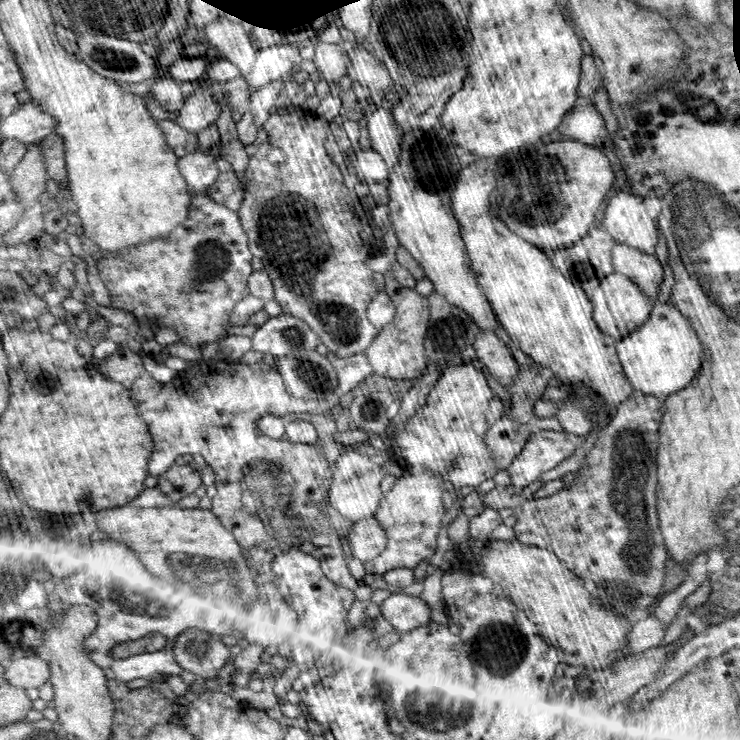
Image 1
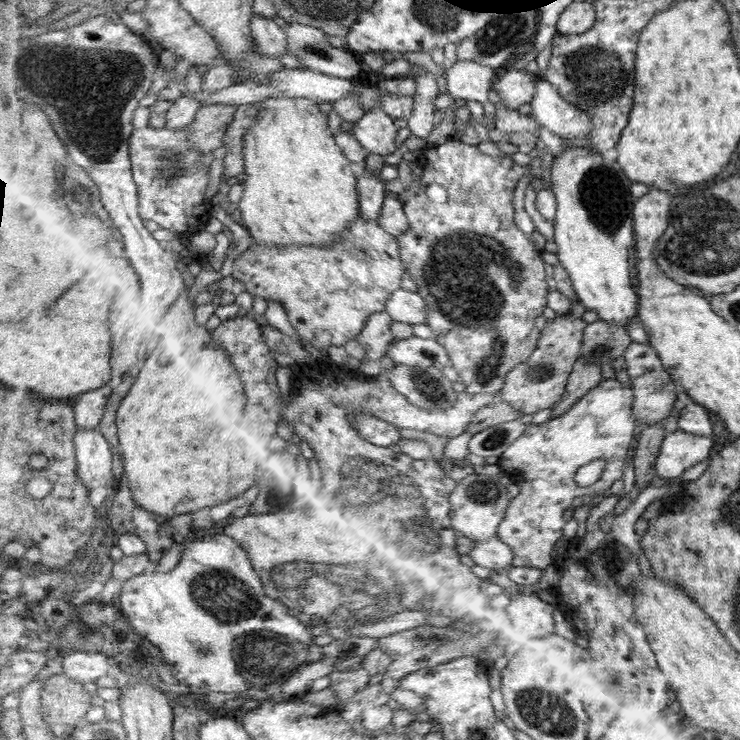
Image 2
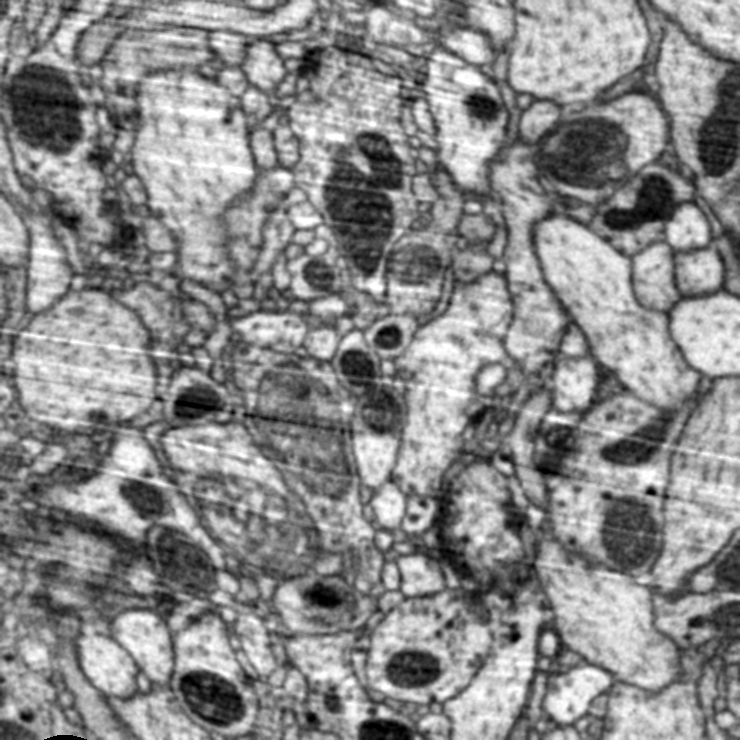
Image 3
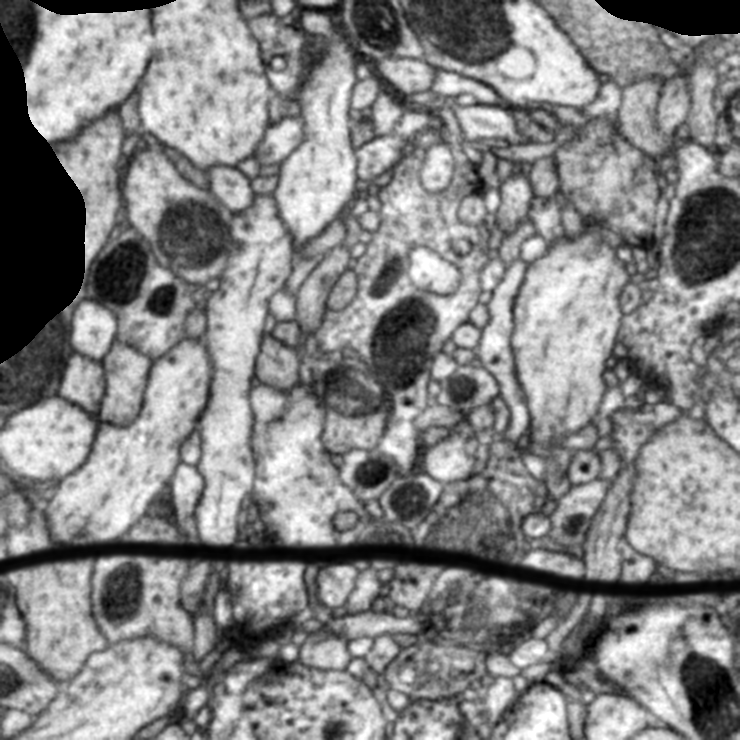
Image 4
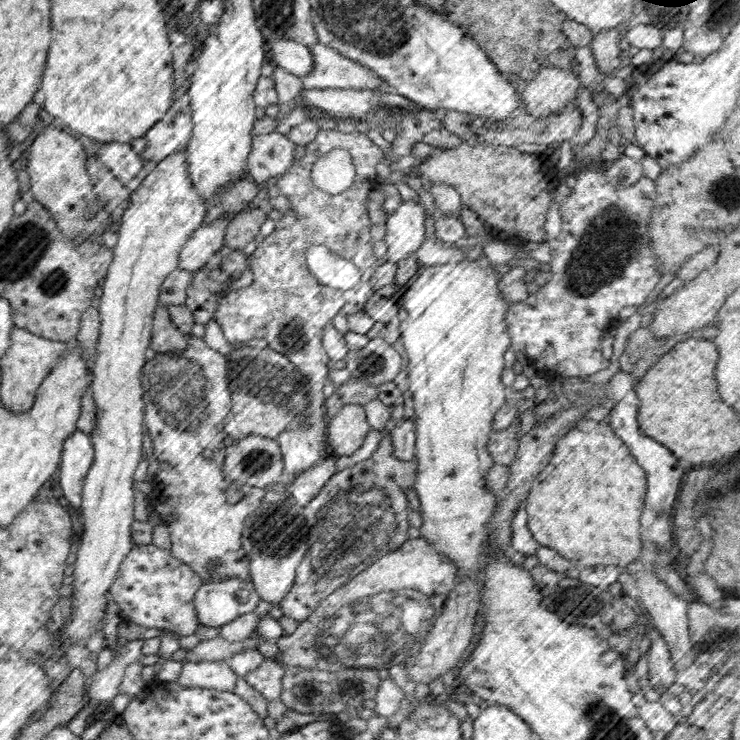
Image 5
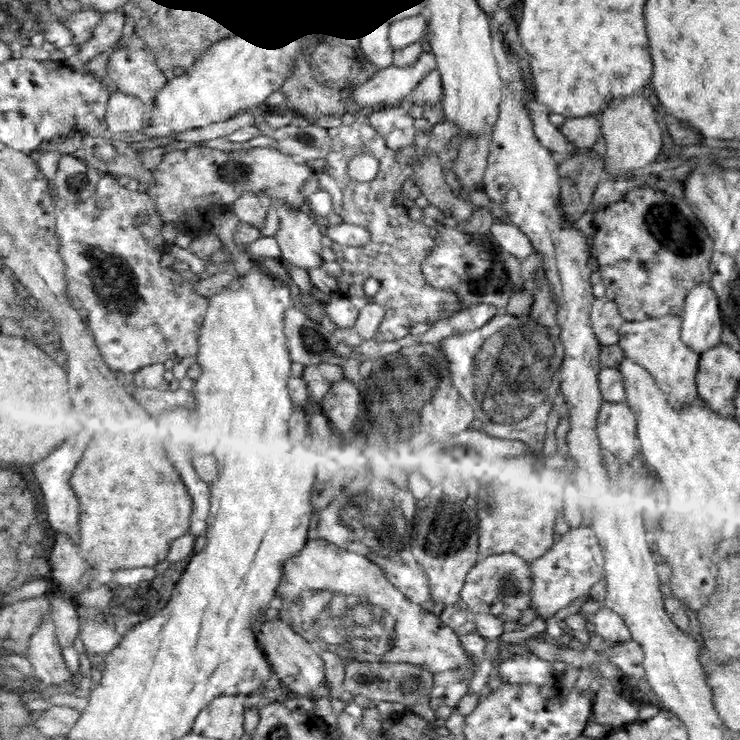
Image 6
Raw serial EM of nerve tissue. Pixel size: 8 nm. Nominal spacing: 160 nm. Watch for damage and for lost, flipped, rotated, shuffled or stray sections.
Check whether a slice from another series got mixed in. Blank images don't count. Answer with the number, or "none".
none

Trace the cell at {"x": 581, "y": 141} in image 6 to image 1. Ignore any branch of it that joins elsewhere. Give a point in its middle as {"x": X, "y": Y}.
{"x": 552, "y": 321}

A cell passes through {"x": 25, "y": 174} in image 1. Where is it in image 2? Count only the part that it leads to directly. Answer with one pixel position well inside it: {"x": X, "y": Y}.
{"x": 209, "y": 130}

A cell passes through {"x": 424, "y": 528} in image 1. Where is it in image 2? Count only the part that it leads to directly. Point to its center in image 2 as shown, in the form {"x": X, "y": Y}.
{"x": 547, "y": 456}

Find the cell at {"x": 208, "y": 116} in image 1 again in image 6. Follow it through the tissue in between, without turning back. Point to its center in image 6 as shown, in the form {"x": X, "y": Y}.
{"x": 300, "y": 239}

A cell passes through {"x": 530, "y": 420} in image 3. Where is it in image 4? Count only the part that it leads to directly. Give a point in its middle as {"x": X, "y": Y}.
{"x": 190, "y": 590}

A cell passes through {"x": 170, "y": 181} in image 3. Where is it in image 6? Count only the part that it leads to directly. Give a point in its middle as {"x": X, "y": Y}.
{"x": 203, "y": 646}

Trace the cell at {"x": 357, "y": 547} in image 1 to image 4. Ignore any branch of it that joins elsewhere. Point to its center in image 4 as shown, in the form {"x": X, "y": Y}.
{"x": 367, "y": 586}

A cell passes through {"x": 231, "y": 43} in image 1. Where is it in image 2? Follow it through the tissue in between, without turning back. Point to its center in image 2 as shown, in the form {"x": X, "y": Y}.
{"x": 422, "y": 123}

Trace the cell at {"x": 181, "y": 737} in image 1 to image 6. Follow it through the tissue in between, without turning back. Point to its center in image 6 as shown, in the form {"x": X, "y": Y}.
{"x": 224, "y": 720}

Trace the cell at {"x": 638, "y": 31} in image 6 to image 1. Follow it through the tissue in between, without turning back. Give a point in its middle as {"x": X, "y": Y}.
{"x": 526, "y": 76}

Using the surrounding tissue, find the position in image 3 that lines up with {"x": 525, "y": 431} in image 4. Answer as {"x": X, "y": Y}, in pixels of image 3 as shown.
{"x": 247, "y": 312}

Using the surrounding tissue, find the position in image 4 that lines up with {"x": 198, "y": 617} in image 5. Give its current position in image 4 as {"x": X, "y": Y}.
{"x": 309, "y": 600}

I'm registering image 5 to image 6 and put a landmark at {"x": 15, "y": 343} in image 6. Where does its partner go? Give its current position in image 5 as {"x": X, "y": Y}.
{"x": 681, "y": 346}

